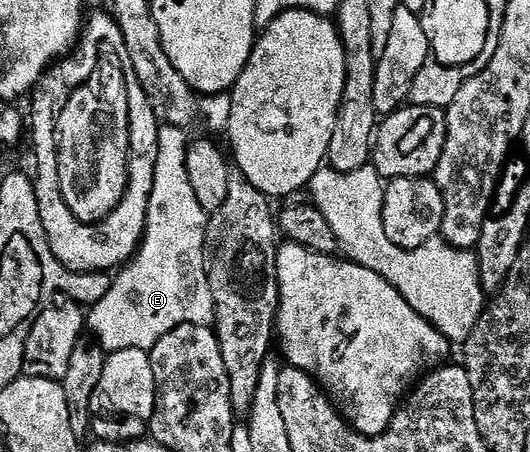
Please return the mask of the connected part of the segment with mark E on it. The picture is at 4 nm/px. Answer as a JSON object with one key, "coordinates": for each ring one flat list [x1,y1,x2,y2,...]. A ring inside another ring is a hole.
{"coordinates":[[171,124,161,125,160,154,156,158,156,182,152,182,152,194,148,202,146,232,142,236,142,242,138,245,134,259,111,279,108,294,104,294,104,298,100,298,100,302,96,302,89,309,89,331,94,331,93,339,106,354,124,350,149,352,156,346,156,342,160,342,160,338,164,338,164,334,180,326,185,324,210,326,214,323,212,290,206,281,204,266,207,217,203,213,200,202,196,202,192,184,188,182,186,136,188,132,185,128,177,128]]}

